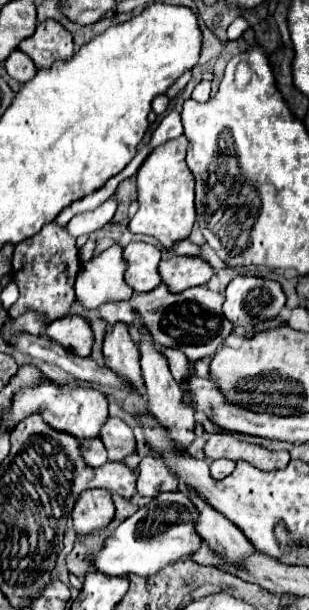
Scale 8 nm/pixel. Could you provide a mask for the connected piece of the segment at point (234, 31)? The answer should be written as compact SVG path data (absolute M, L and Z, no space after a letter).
M238 17L230 27L228 27L228 39L238 39L246 29L248 29L248 21L244 17Z

